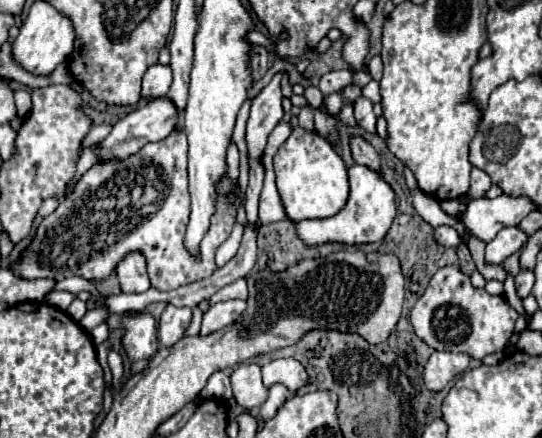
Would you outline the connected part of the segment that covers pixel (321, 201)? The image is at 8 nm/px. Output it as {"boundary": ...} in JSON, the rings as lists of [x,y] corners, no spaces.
{"boundary":[[[292,118],[292,134],[290,138],[278,148],[274,156],[274,170],[276,170],[276,186],[280,192],[280,200],[284,204],[286,216],[292,222],[300,222],[306,218],[328,218],[340,212],[348,200],[348,176],[346,166],[340,154],[316,134],[302,130]]]}

